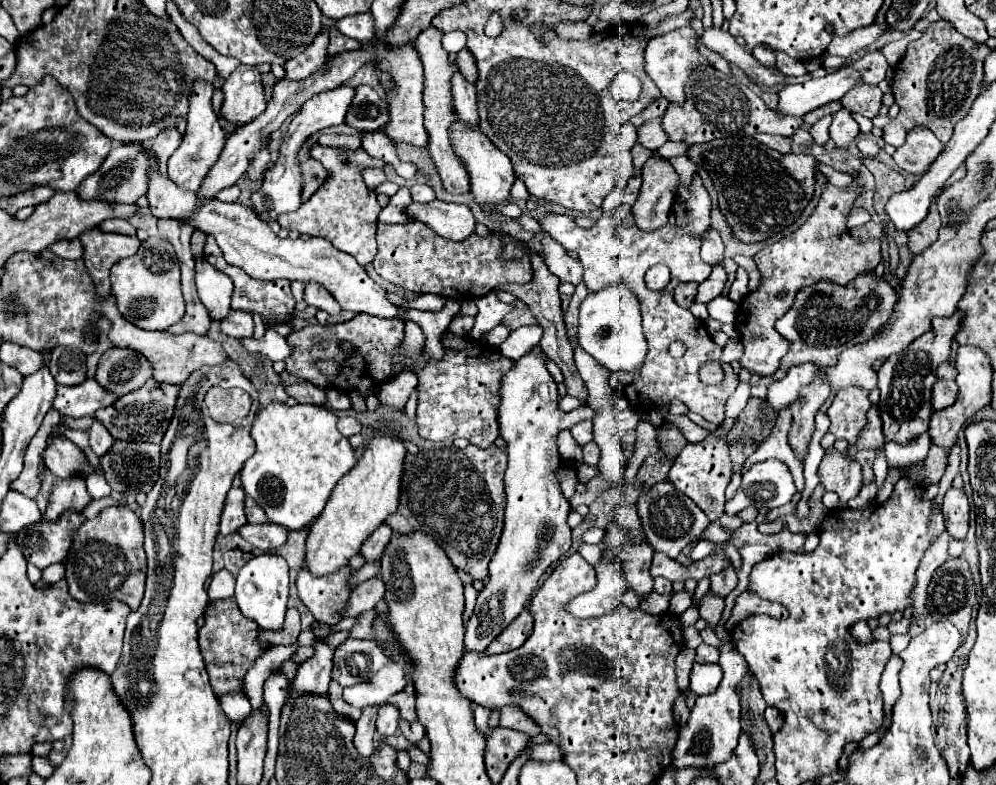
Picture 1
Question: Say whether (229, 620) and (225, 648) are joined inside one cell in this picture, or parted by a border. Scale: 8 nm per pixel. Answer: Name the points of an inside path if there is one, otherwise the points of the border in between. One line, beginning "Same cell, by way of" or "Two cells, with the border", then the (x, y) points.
Same cell, by way of (226, 634)

